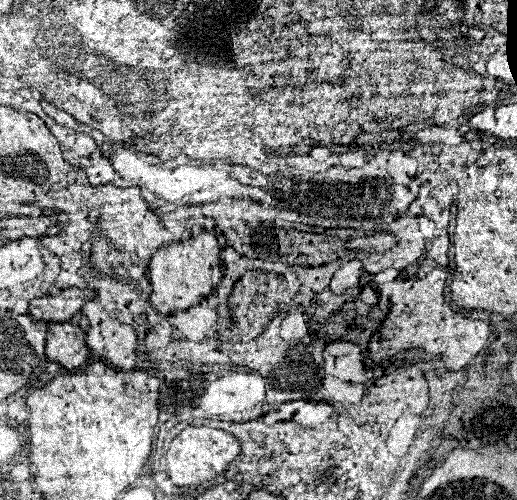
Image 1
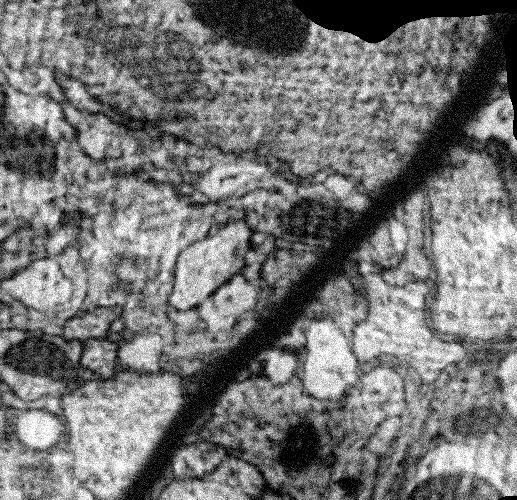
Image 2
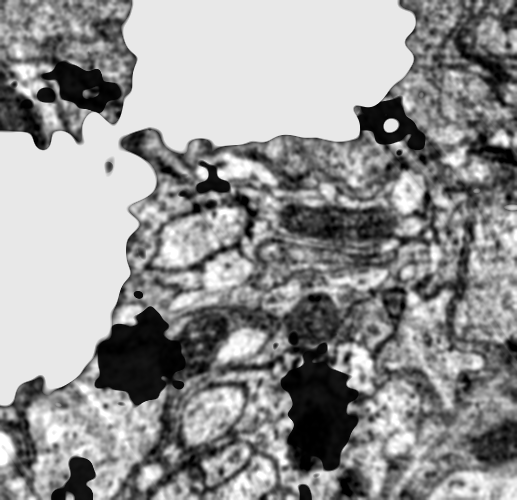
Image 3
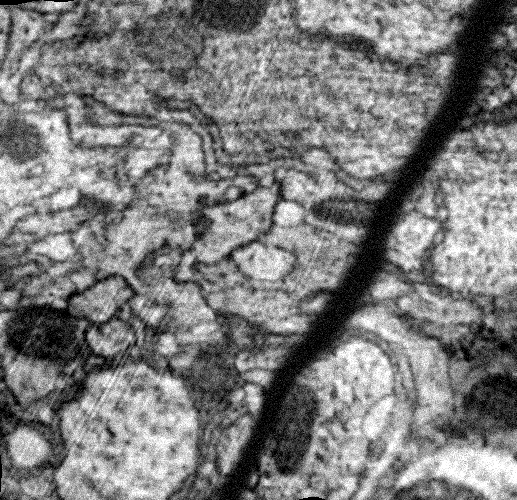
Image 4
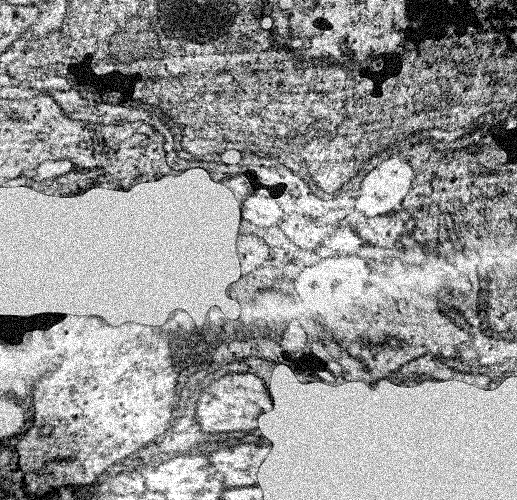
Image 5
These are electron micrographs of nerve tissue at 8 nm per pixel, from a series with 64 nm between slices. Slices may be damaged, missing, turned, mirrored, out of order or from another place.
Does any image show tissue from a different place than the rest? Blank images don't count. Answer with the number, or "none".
none

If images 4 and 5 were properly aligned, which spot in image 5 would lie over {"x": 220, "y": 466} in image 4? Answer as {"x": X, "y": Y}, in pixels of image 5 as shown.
{"x": 198, "y": 426}

